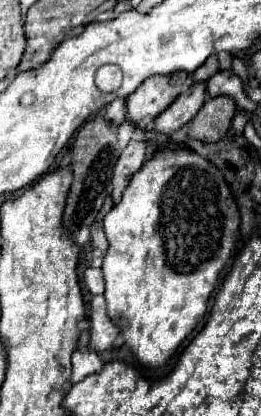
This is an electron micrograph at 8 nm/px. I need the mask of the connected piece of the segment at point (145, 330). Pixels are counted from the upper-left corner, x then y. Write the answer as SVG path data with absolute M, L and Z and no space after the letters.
M165 150L133 174L123 198L103 218L109 250L103 260L107 316L119 326L125 346L147 368L165 368L181 342L205 318L209 296L229 262L239 230L239 208L223 174L205 158L189 150Z

